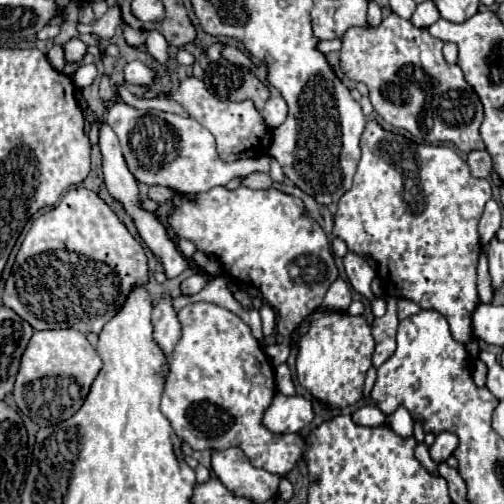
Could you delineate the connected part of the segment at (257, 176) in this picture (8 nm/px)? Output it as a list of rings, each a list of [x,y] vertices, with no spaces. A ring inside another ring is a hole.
[[[255,172],[243,177],[241,184],[255,190],[267,190],[271,187],[271,177],[269,173]]]

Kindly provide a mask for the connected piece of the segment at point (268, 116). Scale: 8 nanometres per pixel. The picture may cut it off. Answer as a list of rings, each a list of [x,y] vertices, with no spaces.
[[[273,95],[273,97],[265,103],[261,115],[263,115],[265,123],[267,123],[271,129],[273,129],[273,127],[279,127],[279,125],[285,121],[285,117],[287,117],[287,103],[283,101],[281,95]]]

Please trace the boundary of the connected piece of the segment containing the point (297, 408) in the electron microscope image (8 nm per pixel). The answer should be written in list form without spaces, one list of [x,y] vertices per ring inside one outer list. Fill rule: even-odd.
[[[281,393],[273,397],[271,405],[265,409],[261,419],[263,427],[277,435],[297,433],[311,421],[313,421],[313,401],[301,395],[287,397]]]

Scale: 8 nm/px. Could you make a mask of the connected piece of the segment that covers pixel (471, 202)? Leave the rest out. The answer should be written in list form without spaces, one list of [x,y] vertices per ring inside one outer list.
[[[367,121],[367,127],[361,135],[361,159],[357,163],[357,171],[353,177],[353,185],[351,189],[339,199],[339,209],[335,213],[335,227],[333,227],[333,235],[343,239],[347,243],[347,249],[351,253],[357,253],[361,257],[371,257],[377,263],[377,277],[381,281],[381,287],[385,291],[387,297],[395,297],[395,299],[409,299],[413,303],[417,303],[421,309],[435,309],[439,313],[443,313],[443,317],[447,317],[449,325],[451,325],[451,333],[459,343],[469,343],[473,339],[473,325],[471,325],[471,315],[475,311],[475,307],[479,305],[479,293],[477,293],[477,257],[481,251],[481,243],[479,243],[479,233],[477,233],[477,223],[479,217],[483,213],[485,203],[491,199],[491,185],[487,179],[475,179],[469,173],[467,163],[449,147],[445,145],[417,145],[409,139],[405,139],[403,135],[385,131],[377,121]]]

